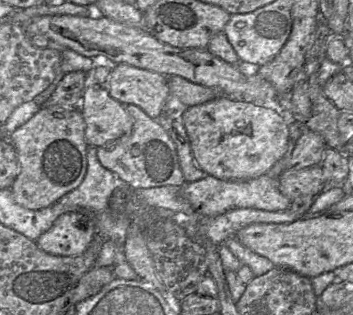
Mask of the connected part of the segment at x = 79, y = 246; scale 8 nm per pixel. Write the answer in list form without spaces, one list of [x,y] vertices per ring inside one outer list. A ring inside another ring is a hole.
[[[65,212],[35,242],[45,252],[57,256],[81,255],[96,235],[91,213]]]

